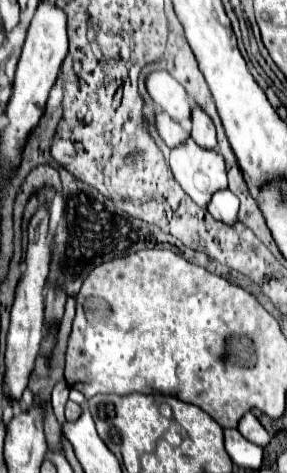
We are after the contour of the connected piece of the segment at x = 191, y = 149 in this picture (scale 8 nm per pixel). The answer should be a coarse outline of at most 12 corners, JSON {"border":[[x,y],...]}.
{"border":[[191,139],[171,151],[183,191],[203,209],[227,189],[223,157]]}

